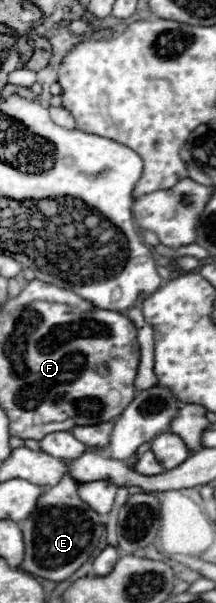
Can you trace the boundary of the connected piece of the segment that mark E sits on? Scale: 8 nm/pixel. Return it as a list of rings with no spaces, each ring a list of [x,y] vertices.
[[[64,475],[58,485],[48,487],[40,495],[40,501],[36,503],[36,511],[20,523],[26,543],[26,555],[20,567],[26,573],[50,581],[64,581],[84,561],[90,559],[92,551],[96,551],[104,525],[100,515],[78,497],[76,487],[78,481],[74,481],[70,475]]]

